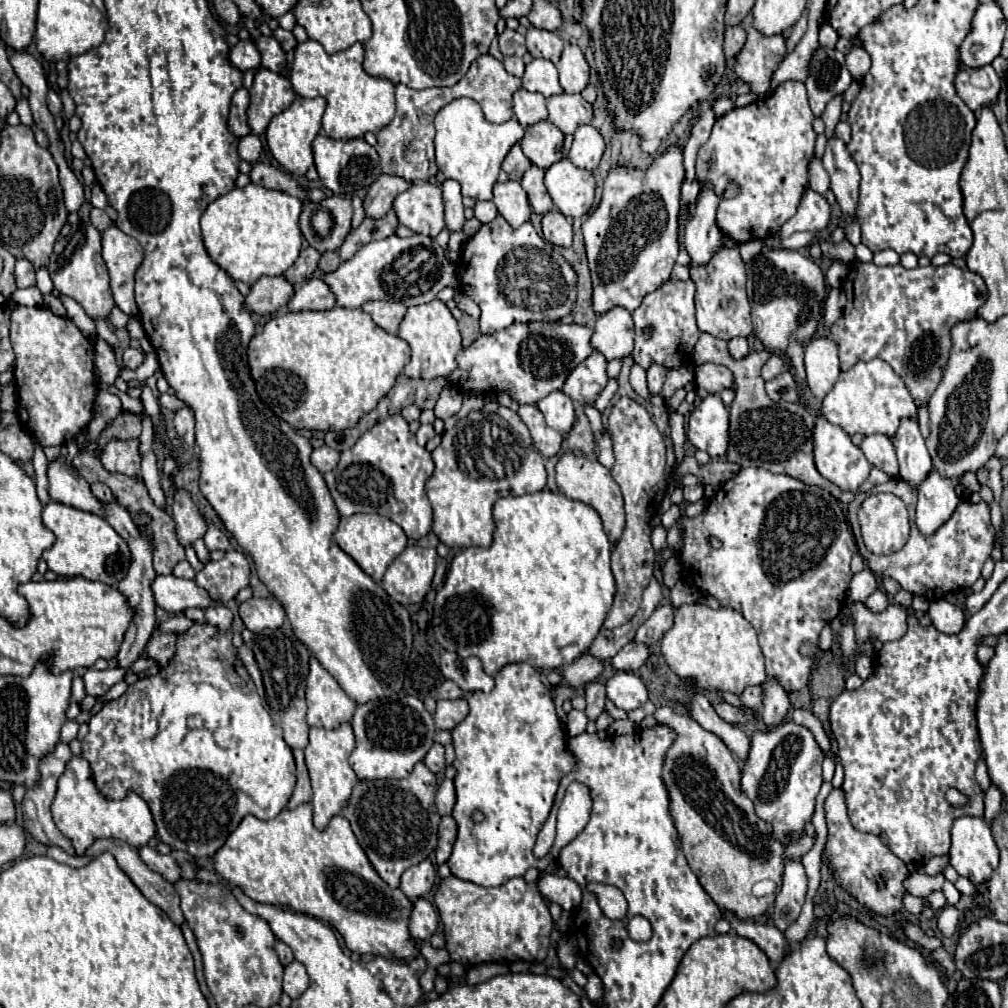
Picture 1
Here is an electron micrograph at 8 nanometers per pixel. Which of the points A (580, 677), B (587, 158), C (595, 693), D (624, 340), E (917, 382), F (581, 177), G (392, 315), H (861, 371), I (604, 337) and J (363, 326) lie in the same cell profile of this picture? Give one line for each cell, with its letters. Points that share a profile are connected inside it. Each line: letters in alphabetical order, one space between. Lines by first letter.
A
B
C
D I
E
F
G
H
J

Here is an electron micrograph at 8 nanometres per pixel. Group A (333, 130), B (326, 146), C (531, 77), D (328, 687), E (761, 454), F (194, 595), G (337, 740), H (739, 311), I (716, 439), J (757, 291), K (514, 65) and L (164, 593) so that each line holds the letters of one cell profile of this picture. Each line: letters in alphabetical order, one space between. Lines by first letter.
A
B
C
D
E
F L
G
H
I
J
K

